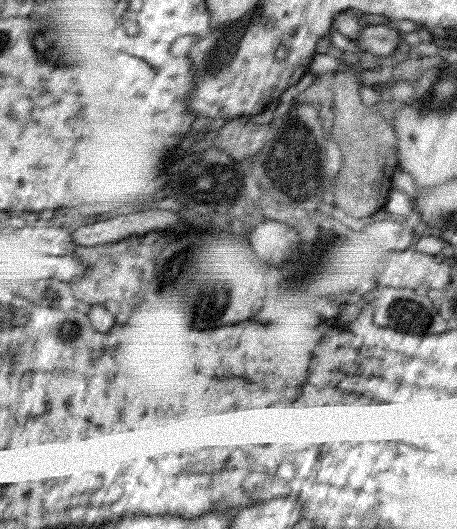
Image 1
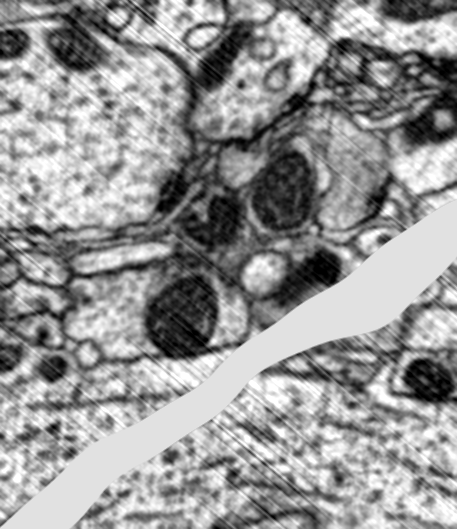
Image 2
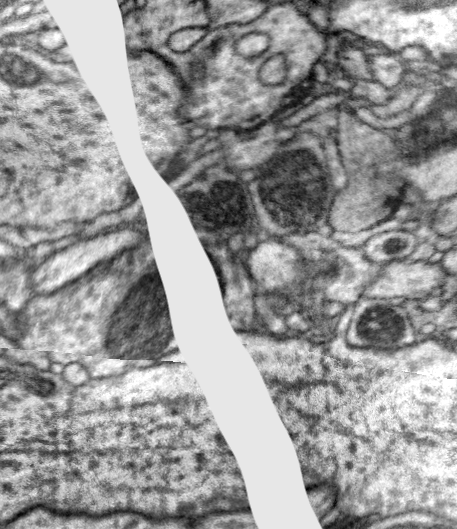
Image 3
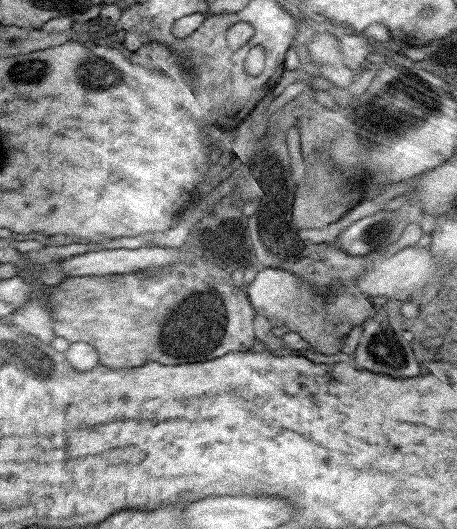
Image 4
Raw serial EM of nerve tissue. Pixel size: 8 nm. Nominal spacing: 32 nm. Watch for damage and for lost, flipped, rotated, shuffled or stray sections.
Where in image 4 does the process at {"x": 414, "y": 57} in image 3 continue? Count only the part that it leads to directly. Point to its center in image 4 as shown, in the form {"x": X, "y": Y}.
{"x": 378, "y": 32}

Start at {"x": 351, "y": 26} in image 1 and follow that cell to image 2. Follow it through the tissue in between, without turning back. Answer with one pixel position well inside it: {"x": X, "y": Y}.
{"x": 353, "y": 64}

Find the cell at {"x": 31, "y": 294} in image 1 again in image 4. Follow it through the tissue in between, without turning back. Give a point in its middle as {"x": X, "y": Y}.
{"x": 33, "y": 318}

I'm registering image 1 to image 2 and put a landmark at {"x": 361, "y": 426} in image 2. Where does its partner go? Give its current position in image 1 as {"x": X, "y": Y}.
{"x": 347, "y": 368}

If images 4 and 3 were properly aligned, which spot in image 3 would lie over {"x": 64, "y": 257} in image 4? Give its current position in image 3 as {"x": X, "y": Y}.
{"x": 34, "y": 262}

